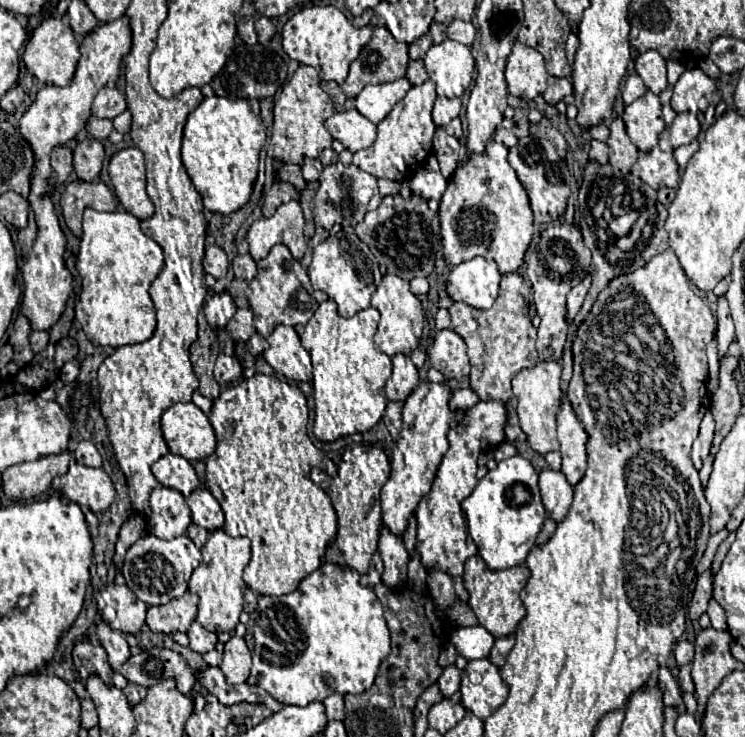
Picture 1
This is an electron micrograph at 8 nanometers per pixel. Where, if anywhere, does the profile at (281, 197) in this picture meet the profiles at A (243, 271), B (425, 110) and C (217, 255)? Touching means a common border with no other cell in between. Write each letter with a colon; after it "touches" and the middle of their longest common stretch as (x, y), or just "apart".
A: apart
B: apart
C: apart

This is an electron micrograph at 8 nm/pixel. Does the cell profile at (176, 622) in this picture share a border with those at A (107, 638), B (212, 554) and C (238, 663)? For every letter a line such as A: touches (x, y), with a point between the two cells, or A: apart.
A: apart
B: touches (197, 602)
C: apart

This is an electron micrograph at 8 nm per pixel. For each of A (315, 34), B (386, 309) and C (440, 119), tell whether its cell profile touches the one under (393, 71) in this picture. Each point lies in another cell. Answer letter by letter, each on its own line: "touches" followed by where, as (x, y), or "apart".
A: touches (357, 55)
B: apart
C: apart

